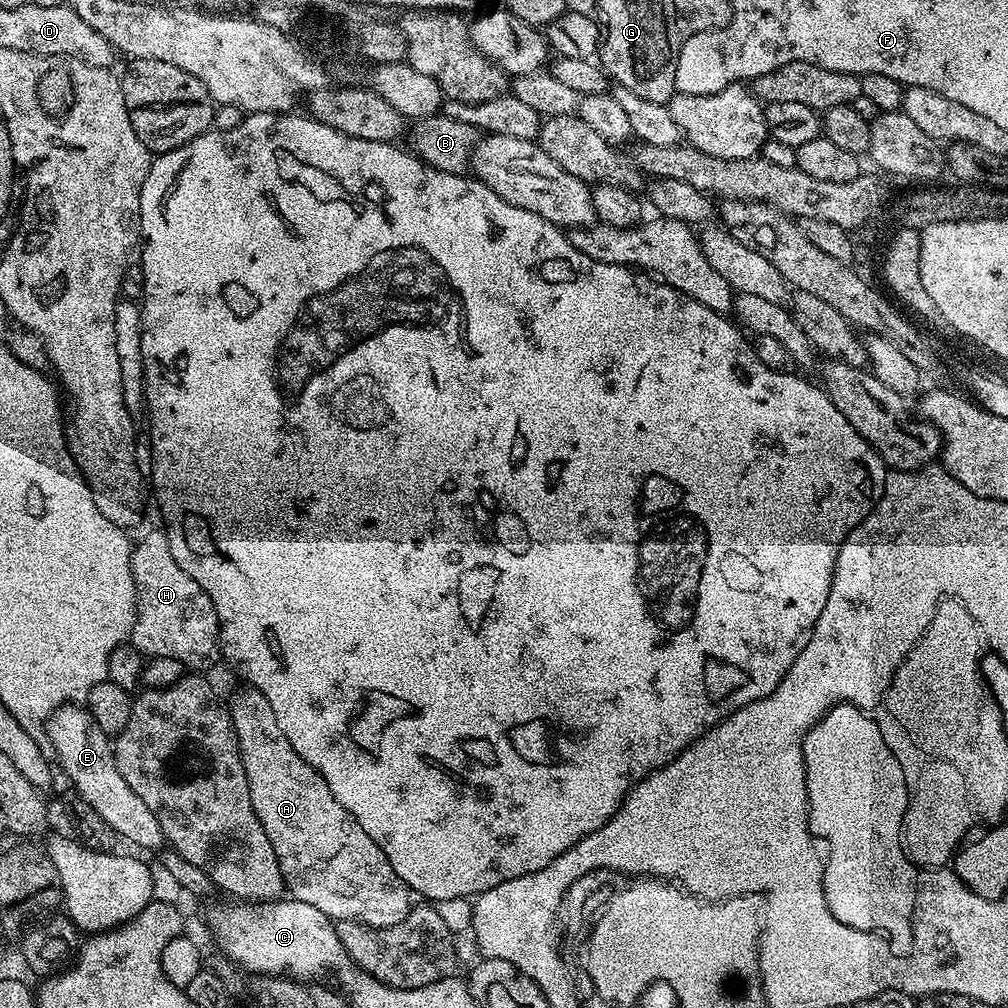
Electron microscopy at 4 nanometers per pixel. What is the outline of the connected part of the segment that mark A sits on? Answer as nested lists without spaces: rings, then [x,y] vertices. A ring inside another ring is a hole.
[[[240,686],[232,697],[227,697],[226,703],[238,738],[246,782],[250,786],[250,802],[258,822],[262,822],[266,838],[270,838],[270,846],[274,846],[278,866],[284,875],[284,887],[291,899],[306,902],[314,906],[314,910],[322,910],[322,914],[331,916],[333,921],[356,920],[360,924],[369,924],[371,928],[385,928],[394,926],[394,922],[402,922],[410,907],[410,890],[402,878],[394,874],[394,866],[390,866],[378,842],[374,842],[374,838],[358,826],[346,806],[330,794],[330,786],[326,786],[322,774],[318,774],[318,770],[307,764],[298,750],[286,742],[286,734],[282,734],[282,726],[278,726],[278,718],[274,718],[266,694],[251,686]]]

